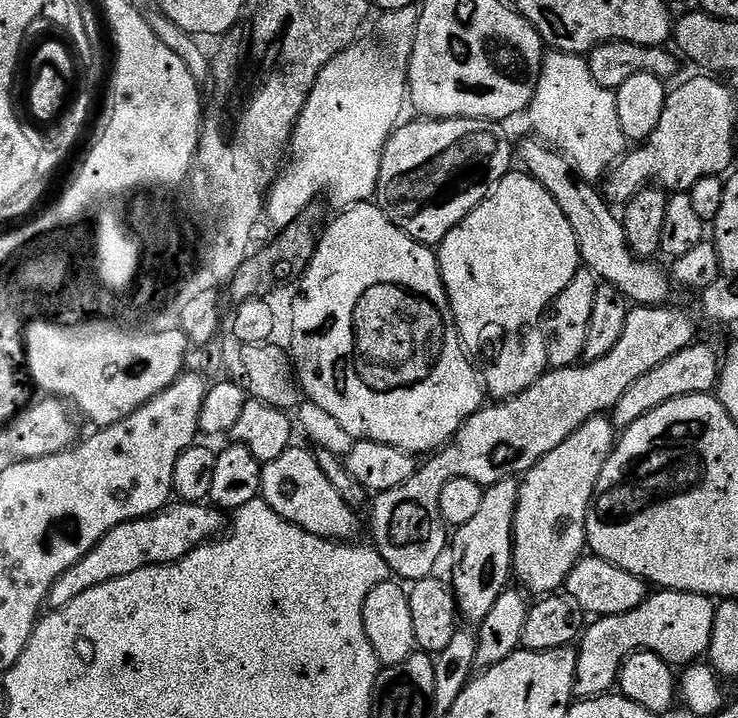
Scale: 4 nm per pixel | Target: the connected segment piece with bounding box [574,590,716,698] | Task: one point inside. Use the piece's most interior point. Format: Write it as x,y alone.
675,625

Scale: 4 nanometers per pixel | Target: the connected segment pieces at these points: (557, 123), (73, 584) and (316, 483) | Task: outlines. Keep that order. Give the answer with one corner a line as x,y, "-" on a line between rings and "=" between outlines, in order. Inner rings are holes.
552,50
545,55
540,81
534,90
534,98
532,105
528,107
526,119
532,123
533,130
537,132
533,133
548,147
555,148
561,156
566,157
576,174
589,182
603,181
616,161
625,155
630,144
622,134
622,126
618,126
615,91
598,86
598,82
594,82
587,59
580,54
=
172,502
153,516
143,516
140,520
131,520
122,526
114,526
114,530
103,536
98,546
94,546
94,550
90,550
90,554
74,562
74,566
70,566
70,570
66,570
66,574
62,574
58,582
54,582
48,595
47,607
52,610
65,608
70,606
70,602
74,602
74,598
78,598
78,594
86,594
86,590
102,582
134,574
134,570
153,568
156,564
178,562
200,545
219,537
226,528
224,516
225,513
221,509
204,502
=
289,446
278,458
267,461
260,469
260,490
262,498
286,522
306,530
323,540
352,542
362,528
362,520
357,509
334,490
330,478
322,474
322,466
318,466
315,455
304,448

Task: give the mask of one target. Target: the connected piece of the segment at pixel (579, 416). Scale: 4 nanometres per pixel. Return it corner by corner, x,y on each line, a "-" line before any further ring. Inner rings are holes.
636,306
629,311
626,318
626,330
622,330
622,338
618,338
617,344
614,346
614,350
610,350
610,354
606,354
606,358
598,358
593,364
585,364
583,362
576,365
574,368
557,368
555,370
545,371
544,375
536,381
535,384
529,386
528,391
518,394
517,396
509,396
500,404
497,408
491,408
491,406
485,406
480,409
479,412
474,413
468,421
460,427
460,431
439,449
435,454
429,455
428,460
419,465
416,469
416,473
410,477
406,482
402,482
402,486
398,486
394,490
386,490
385,492
377,492
371,497
370,509
372,513
369,514
368,520
366,516
366,524
372,527
372,540
377,552
380,553
380,557
388,563
388,571
393,577
399,578
404,582
415,582
433,575
437,571
436,563
439,562
440,556
436,553
436,524
438,525
437,517
440,515
440,495
442,494
442,486
446,486
446,482
450,482
454,478
470,478
474,482
478,482
482,485
493,484
494,482
502,482
509,478
523,477
524,473
530,471
538,461
546,454
550,454
550,450
554,450
558,446
562,446
562,442
566,442
566,438
570,438
570,434
574,434
574,430
578,430
578,426
582,426
590,418
599,416
601,414
611,413
612,407
618,402
618,398
622,398
622,394
626,394
628,387
634,382
638,382
638,378
642,378
642,374
650,374
650,370
654,370
654,366
658,366
662,362
666,362
666,358
674,358
674,354
678,354
684,348
691,348
696,336
696,324
692,321
692,316
688,312
683,312
680,308
672,308
673,306

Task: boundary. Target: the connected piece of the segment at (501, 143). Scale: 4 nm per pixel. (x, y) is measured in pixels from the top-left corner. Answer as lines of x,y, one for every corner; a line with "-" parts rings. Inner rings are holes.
416,118
413,124
401,123
386,142
382,166
376,183
374,203
410,238
420,244
438,246
444,236
478,207
496,183
514,168
514,144
490,120
430,120

